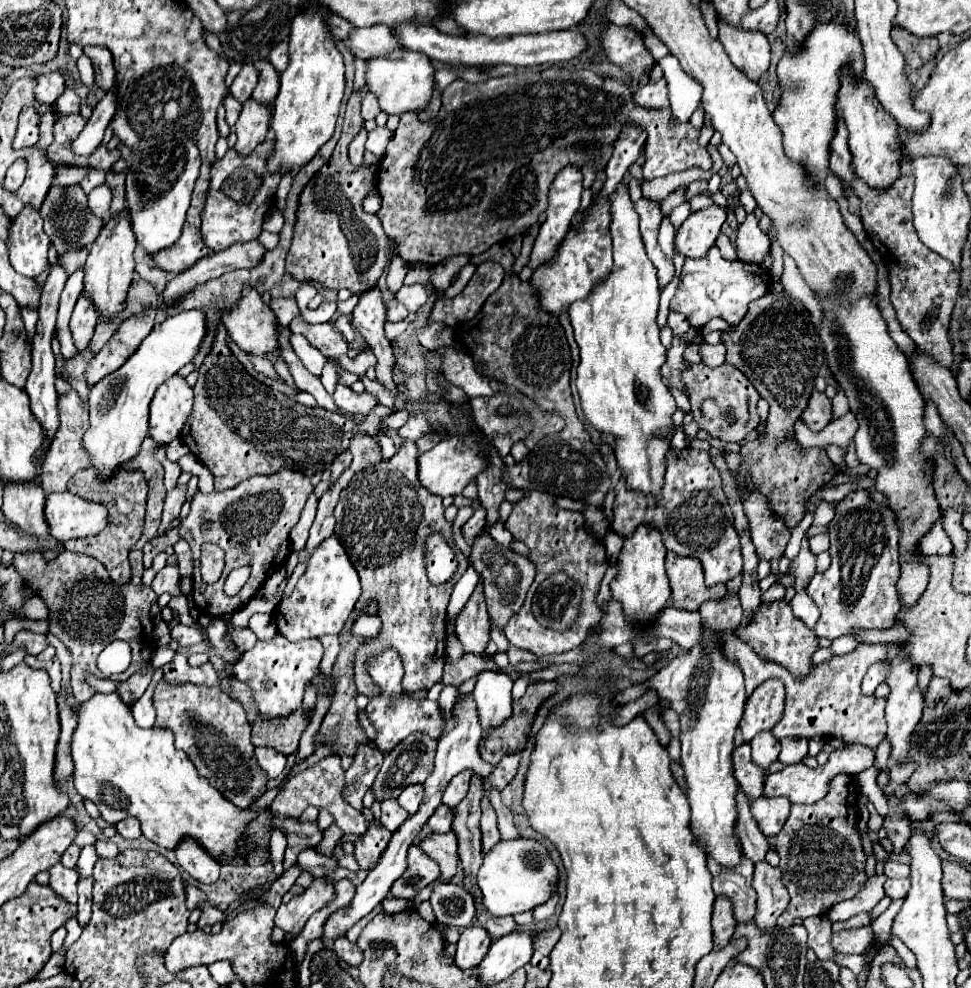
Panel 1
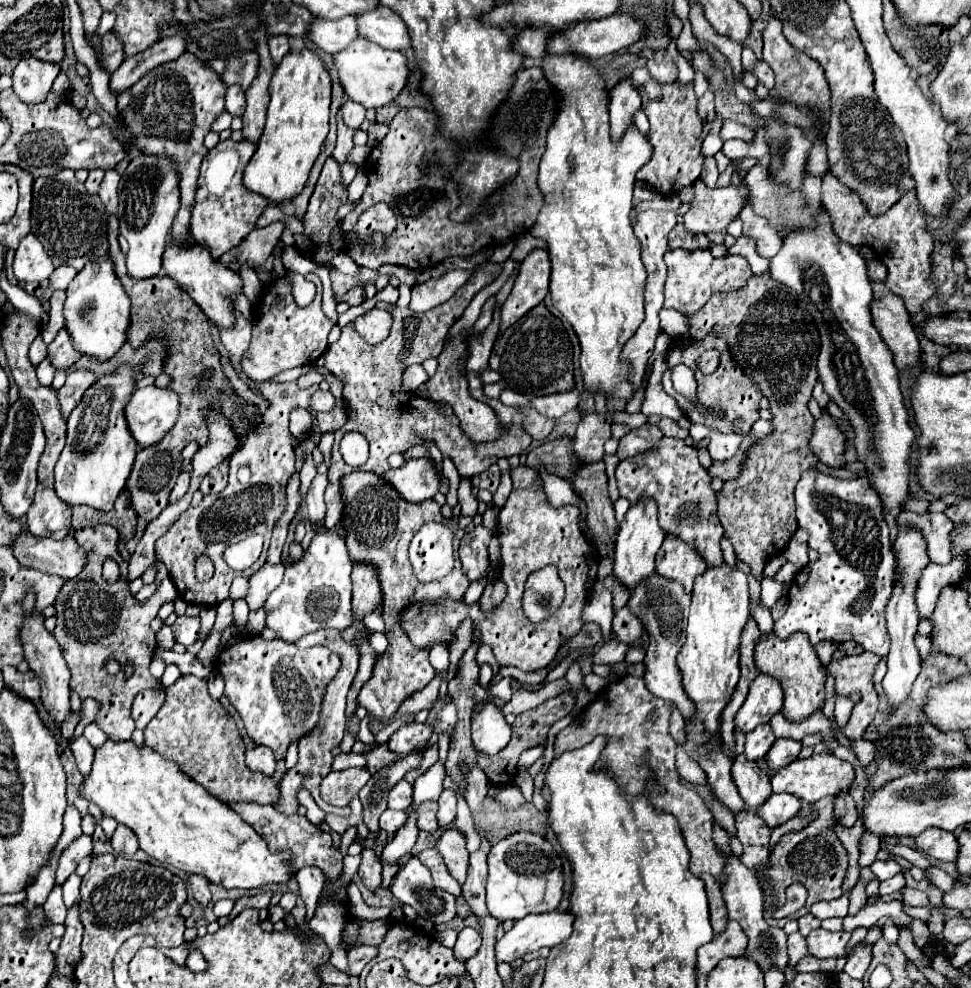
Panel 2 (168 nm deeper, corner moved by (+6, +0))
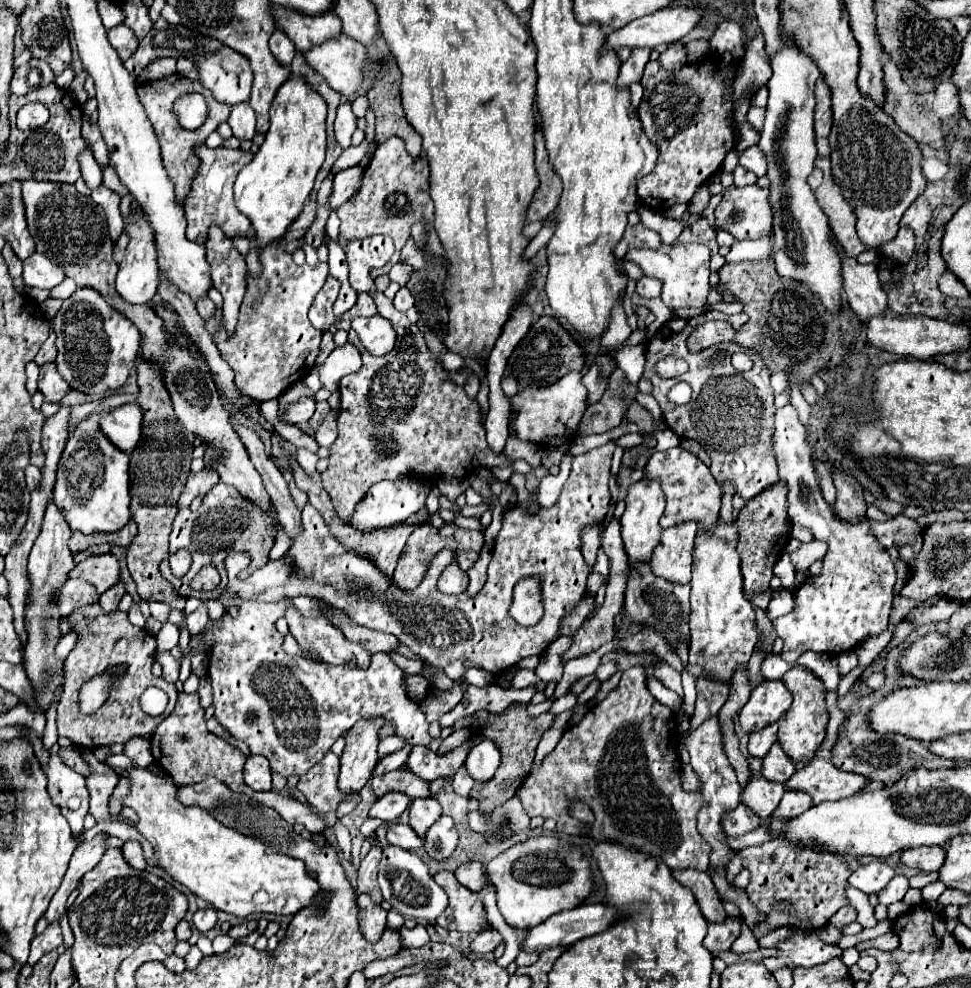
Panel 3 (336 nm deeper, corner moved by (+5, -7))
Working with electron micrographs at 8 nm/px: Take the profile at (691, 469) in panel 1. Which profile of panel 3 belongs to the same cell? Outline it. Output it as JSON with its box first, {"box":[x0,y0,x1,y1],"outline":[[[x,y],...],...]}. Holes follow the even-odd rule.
{"box":[645,447,721,529],"outline":[[[673,447],[667,449],[663,453],[653,453],[647,467],[645,467],[647,477],[651,479],[661,479],[665,497],[667,497],[667,507],[665,513],[659,519],[661,529],[673,527],[677,523],[683,521],[697,521],[699,527],[701,523],[715,523],[719,517],[719,509],[721,509],[721,495],[719,495],[719,485],[715,481],[715,477],[711,475],[709,467],[699,461],[693,453]]]}

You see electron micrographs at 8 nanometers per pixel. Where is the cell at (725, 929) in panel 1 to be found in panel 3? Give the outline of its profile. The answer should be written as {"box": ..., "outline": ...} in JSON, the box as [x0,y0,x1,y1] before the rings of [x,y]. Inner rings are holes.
{"box":[671,869,727,923],"outline":[[[685,869],[685,871],[673,871],[671,873],[683,887],[689,887],[695,895],[695,901],[703,913],[703,917],[709,923],[721,923],[721,919],[727,917],[721,897],[707,873]]]}

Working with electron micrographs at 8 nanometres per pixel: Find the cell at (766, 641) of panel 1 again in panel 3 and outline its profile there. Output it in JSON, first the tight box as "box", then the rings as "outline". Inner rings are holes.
{"box":[779,667,827,763],"outline":[[[795,667],[793,671],[787,671],[783,677],[783,683],[791,691],[793,703],[785,711],[785,715],[779,719],[779,743],[793,763],[807,763],[815,757],[819,745],[825,739],[825,729],[827,729],[825,687],[811,671],[803,667]]]}

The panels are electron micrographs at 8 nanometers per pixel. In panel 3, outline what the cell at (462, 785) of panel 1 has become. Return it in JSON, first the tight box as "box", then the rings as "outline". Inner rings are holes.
{"box":[425,817,459,861],"outline":[[[439,817],[425,833],[425,851],[433,861],[449,859],[457,849],[459,837],[451,817]]]}

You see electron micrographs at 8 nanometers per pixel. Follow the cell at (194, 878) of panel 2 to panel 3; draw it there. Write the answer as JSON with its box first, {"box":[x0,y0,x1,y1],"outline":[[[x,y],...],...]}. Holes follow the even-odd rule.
{"box":[193,909,217,933],"outline":[[[199,909],[193,915],[193,927],[201,933],[207,933],[209,929],[213,929],[217,923],[217,913],[213,909]]]}

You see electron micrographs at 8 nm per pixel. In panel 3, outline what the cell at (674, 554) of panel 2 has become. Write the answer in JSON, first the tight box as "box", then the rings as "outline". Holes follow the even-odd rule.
{"box":[649,521,697,583],"outline":[[[683,521],[677,527],[661,531],[659,545],[649,561],[651,571],[657,577],[669,579],[673,583],[689,583],[691,561],[693,561],[693,539],[697,533],[695,521]]]}

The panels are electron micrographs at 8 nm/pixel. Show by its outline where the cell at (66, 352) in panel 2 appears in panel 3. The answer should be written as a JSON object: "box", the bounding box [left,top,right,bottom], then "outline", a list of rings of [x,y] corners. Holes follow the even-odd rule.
{"box":[39,363,69,403],"outline":[[[49,363],[49,365],[41,367],[39,391],[43,393],[43,397],[45,397],[47,403],[59,403],[67,395],[69,385],[65,385],[65,381],[61,379],[61,375],[57,375],[55,363]]]}

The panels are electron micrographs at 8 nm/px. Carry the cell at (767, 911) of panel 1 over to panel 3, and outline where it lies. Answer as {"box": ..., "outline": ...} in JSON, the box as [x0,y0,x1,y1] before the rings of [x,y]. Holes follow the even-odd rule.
{"box":[721,801,761,837],"outline":[[[739,801],[737,809],[725,813],[721,817],[721,827],[725,831],[725,835],[729,837],[739,837],[743,833],[749,833],[753,829],[757,829],[761,825],[761,819],[757,813],[753,813],[743,801]]]}

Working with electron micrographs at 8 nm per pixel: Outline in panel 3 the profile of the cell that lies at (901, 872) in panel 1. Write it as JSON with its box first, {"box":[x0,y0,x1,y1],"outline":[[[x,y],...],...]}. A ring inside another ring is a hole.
{"box":[849,861,895,895],"outline":[[[871,861],[867,865],[861,865],[857,871],[853,871],[853,875],[849,877],[849,885],[871,895],[871,893],[879,893],[893,879],[893,875],[895,871],[889,865],[881,861]]]}

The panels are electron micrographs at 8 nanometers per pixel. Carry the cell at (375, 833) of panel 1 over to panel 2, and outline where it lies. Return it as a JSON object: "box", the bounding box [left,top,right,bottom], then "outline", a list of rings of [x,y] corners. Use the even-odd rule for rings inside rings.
{"box":[358,848,382,890],"outline":[[[364,848],[360,856],[362,856],[362,862],[360,862],[358,876],[368,886],[368,890],[376,890],[382,882],[382,862],[372,848]]]}

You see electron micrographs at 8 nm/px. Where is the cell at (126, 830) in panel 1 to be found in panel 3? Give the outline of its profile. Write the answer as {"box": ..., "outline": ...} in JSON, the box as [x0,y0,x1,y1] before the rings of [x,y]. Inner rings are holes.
{"box":[123,841,147,869],"outline":[[[127,841],[123,845],[123,855],[125,855],[125,861],[135,867],[135,869],[145,869],[147,863],[145,863],[145,857],[143,857],[143,849],[137,841]]]}

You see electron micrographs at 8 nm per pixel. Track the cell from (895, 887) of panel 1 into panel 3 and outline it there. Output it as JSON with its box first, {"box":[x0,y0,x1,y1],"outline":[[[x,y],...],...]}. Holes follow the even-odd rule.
{"box":[879,875,909,905],"outline":[[[895,875],[889,885],[879,893],[879,903],[883,905],[891,905],[891,903],[897,903],[905,897],[905,893],[909,891],[909,883],[907,883],[907,877],[903,875]]]}

